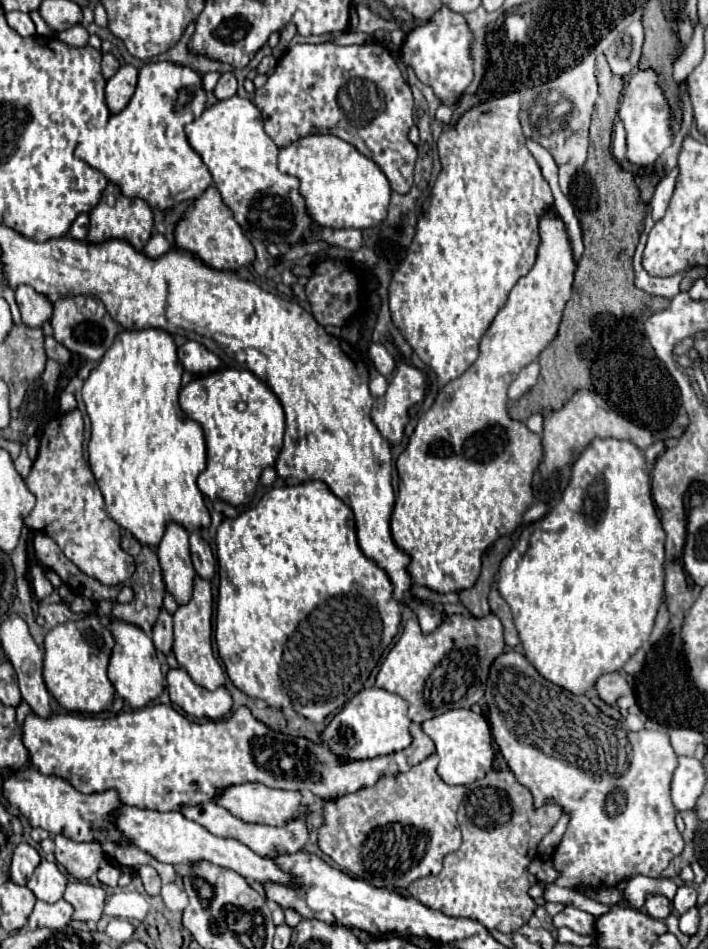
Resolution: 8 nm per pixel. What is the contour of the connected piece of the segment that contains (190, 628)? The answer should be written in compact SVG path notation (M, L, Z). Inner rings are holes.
M195 576L191 600L187 604L181 604L177 608L177 612L173 614L173 622L175 622L173 652L177 656L177 662L191 674L191 678L195 678L195 682L199 682L199 686L203 686L207 690L215 690L215 686L225 684L225 674L223 674L217 658L213 656L213 648L211 648L211 614L213 614L211 604L213 604L211 584L205 578Z

